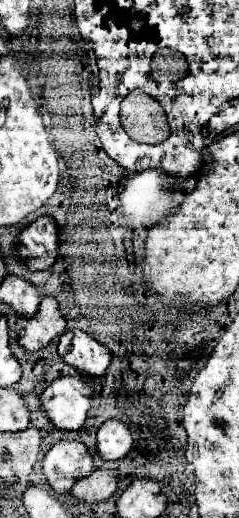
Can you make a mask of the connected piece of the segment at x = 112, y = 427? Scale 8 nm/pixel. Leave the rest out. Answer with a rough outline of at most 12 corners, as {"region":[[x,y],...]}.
{"region":[[120,420],[98,428],[96,452],[120,460],[132,448],[132,434]]}

